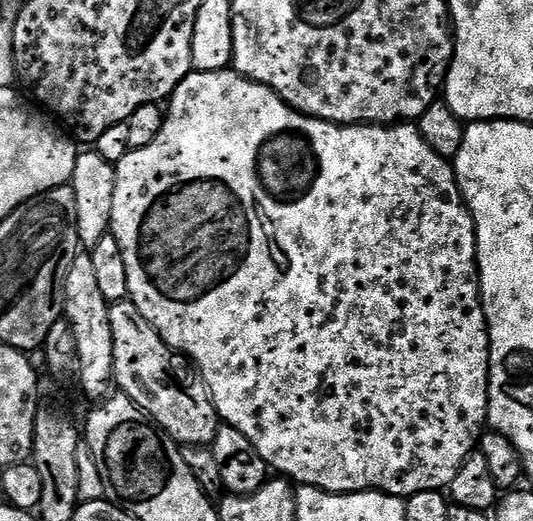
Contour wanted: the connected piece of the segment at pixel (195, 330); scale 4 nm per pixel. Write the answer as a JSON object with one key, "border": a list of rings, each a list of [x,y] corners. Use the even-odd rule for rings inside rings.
{"border":[[[231,68],[218,72],[193,72],[180,81],[172,97],[167,99],[162,132],[158,132],[158,137],[152,143],[146,144],[146,148],[129,150],[123,160],[115,163],[115,167],[114,212],[110,232],[118,240],[118,248],[122,248],[122,260],[126,260],[128,298],[136,305],[142,317],[160,333],[161,340],[171,346],[173,351],[191,360],[194,366],[196,361],[195,369],[204,385],[208,387],[208,393],[212,395],[212,403],[221,423],[238,428],[238,432],[242,432],[242,436],[246,436],[246,440],[250,440],[250,444],[258,448],[258,456],[266,460],[268,467],[275,473],[276,470],[280,473],[277,475],[300,486],[313,486],[325,494],[357,494],[363,490],[379,490],[381,494],[393,494],[395,498],[406,500],[418,492],[443,491],[451,487],[458,468],[477,449],[480,435],[486,430],[490,340],[484,307],[480,304],[480,279],[476,269],[476,229],[472,223],[472,216],[464,204],[460,186],[456,183],[453,163],[438,156],[438,152],[434,152],[434,148],[430,148],[430,144],[422,140],[419,125],[340,126],[337,122],[326,122],[299,114],[297,110],[287,106],[270,88],[251,82],[249,78],[243,78]]]}

